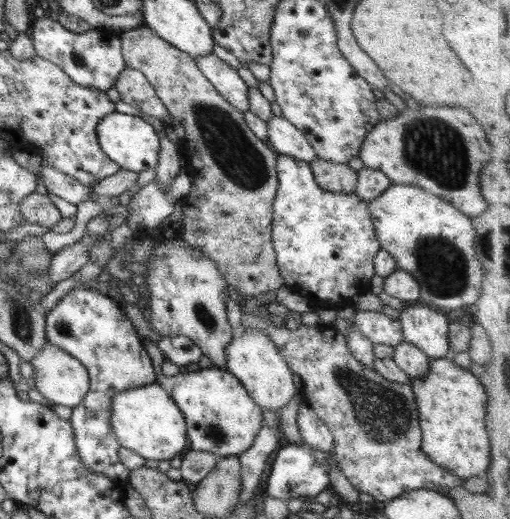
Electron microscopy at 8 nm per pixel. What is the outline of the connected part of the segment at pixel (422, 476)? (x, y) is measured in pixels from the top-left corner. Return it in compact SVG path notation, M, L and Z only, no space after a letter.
M247 313L242 320L242 329L251 328L265 332L284 357L285 363L297 377L301 395L331 430L338 467L357 491L369 493L378 502L386 503L404 491L425 488L427 483L449 488L463 485L463 478L447 472L423 453L420 413L411 383L398 384L389 381L372 367L361 365L349 351L344 335L334 327L302 325L296 331L289 331L284 322L270 322L254 313Z

